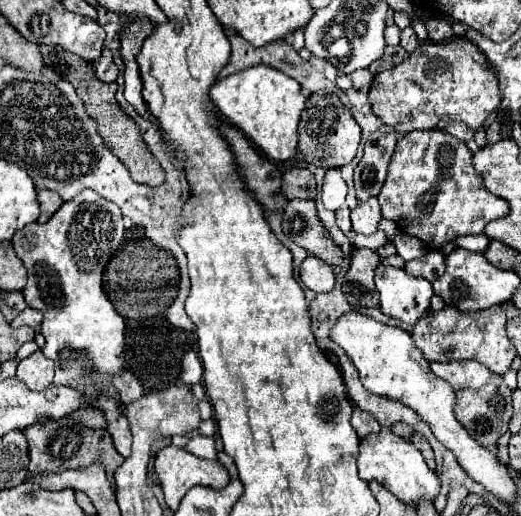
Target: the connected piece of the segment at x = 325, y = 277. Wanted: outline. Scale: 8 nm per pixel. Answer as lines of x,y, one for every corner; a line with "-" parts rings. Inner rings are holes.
308,256
300,266
300,280
314,292
330,292
334,288
334,268
320,258

